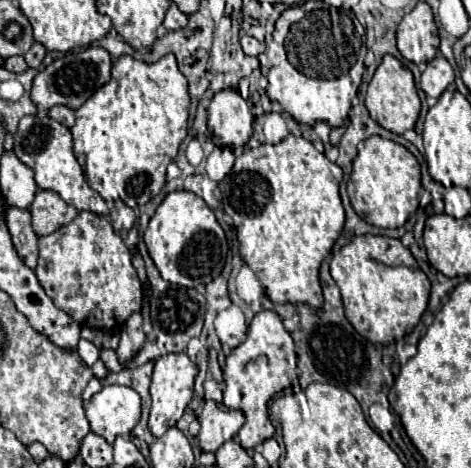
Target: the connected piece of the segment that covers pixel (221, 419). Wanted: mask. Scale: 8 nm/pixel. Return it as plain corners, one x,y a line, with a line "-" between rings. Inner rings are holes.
206,401
202,413
198,415
202,425
198,443
202,451
216,451
222,443
232,439
244,423
244,413
240,409
228,409
218,401

